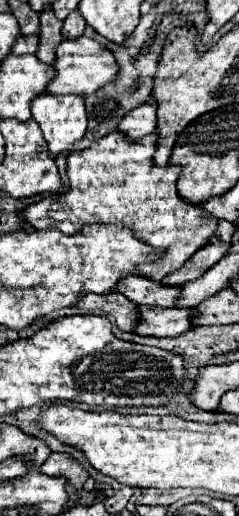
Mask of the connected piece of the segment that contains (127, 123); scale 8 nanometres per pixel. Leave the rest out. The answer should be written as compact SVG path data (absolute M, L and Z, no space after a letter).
M145 103L127 113L117 129L131 139L139 139L149 133L155 133L155 125L157 125L157 107L155 103Z

